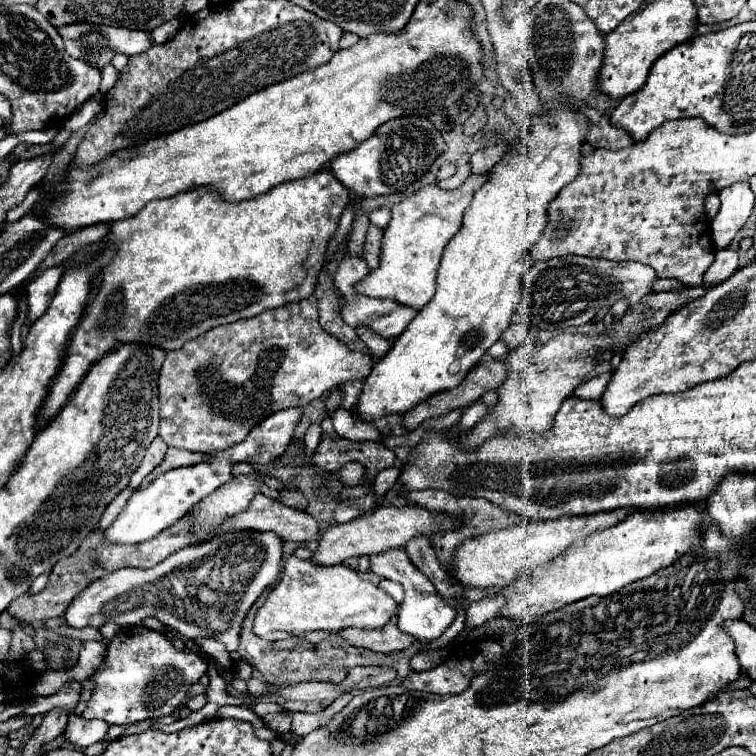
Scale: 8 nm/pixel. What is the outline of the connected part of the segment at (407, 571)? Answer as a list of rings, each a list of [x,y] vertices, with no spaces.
[[[379,552],[377,556],[369,556],[369,562],[371,562],[371,570],[377,576],[385,576],[395,582],[401,582],[405,588],[405,600],[397,612],[397,626],[401,632],[417,638],[419,642],[431,642],[437,640],[455,620],[457,616],[455,608],[445,604],[445,600],[439,596],[432,582],[409,560],[407,552]]]

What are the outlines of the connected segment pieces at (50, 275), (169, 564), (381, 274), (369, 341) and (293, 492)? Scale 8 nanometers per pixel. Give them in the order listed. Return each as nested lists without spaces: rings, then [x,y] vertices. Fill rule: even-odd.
[[[63,266],[47,268],[47,272],[41,272],[37,278],[33,278],[27,286],[27,316],[25,324],[33,324],[45,310],[49,308],[51,298],[55,296],[55,288],[61,280]]]
[[[235,532],[199,546],[183,548],[153,568],[121,568],[105,574],[79,592],[65,612],[71,628],[97,628],[117,618],[119,626],[141,626],[147,616],[155,616],[185,638],[215,638],[235,652],[243,618],[255,600],[279,576],[281,538],[273,532]],[[187,580],[199,588],[213,590],[211,604],[187,604]]]
[[[471,174],[455,190],[441,190],[437,184],[425,184],[415,194],[395,204],[391,208],[393,218],[383,234],[379,268],[367,274],[355,286],[357,292],[371,298],[391,298],[399,304],[421,310],[435,294],[435,280],[443,250],[447,242],[459,232],[465,206],[471,204],[475,190],[481,188],[487,180],[487,174]]]
[[[357,328],[357,332],[359,332],[359,338],[367,344],[367,348],[373,352],[373,356],[381,358],[387,354],[387,350],[389,350],[387,340],[383,340],[381,336],[375,336],[375,332],[369,332],[367,328]]]
[[[291,486],[285,492],[281,492],[281,502],[285,502],[291,508],[297,508],[297,510],[307,508],[307,498],[297,488],[291,488]]]

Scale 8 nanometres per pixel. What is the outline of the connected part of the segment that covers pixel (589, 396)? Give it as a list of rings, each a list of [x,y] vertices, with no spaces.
[[[611,372],[601,374],[597,378],[591,378],[591,380],[585,380],[579,388],[575,388],[573,396],[581,398],[581,400],[597,400],[597,398],[601,398],[601,392],[605,390],[605,384],[607,384],[609,376],[611,376]]]

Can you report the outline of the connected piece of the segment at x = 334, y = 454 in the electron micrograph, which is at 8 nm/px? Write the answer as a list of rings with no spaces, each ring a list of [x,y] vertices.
[[[327,416],[321,422],[321,442],[313,454],[313,464],[325,470],[341,470],[347,462],[361,462],[365,466],[365,482],[373,484],[375,476],[395,464],[395,452],[381,442],[353,442],[341,438]]]

